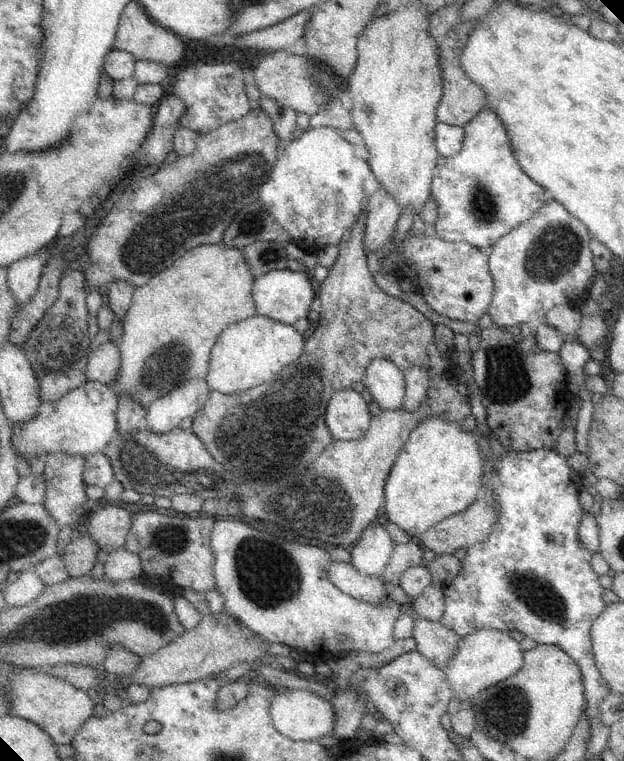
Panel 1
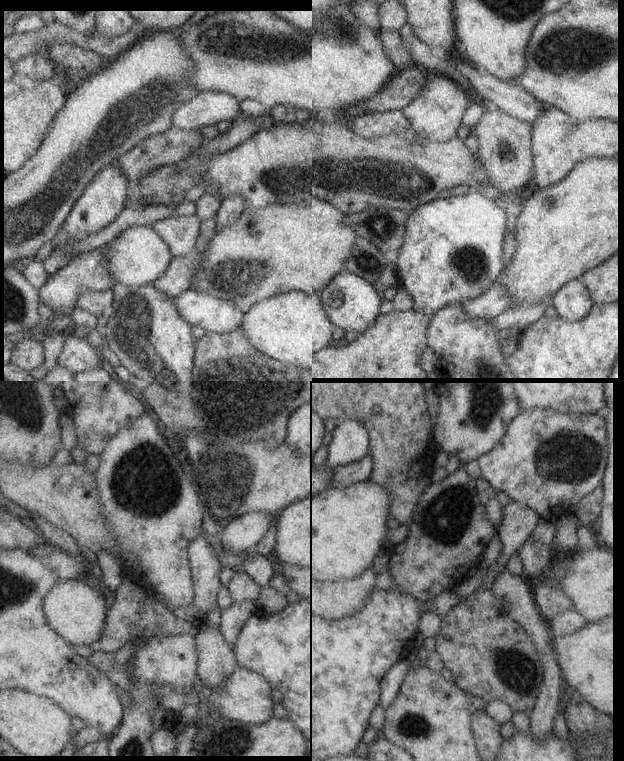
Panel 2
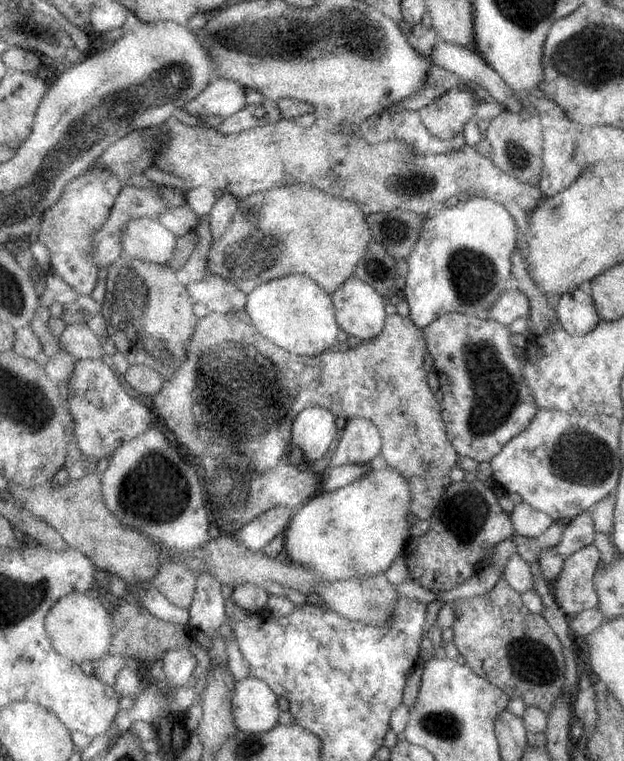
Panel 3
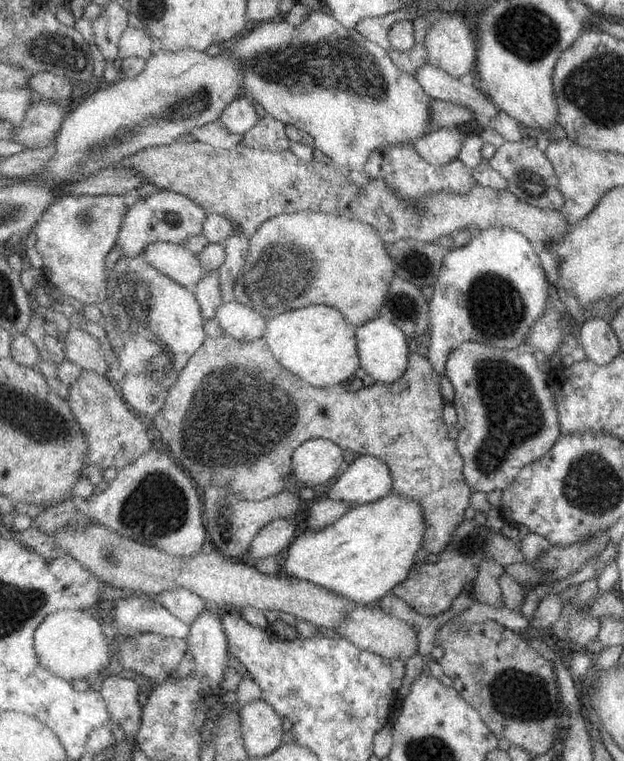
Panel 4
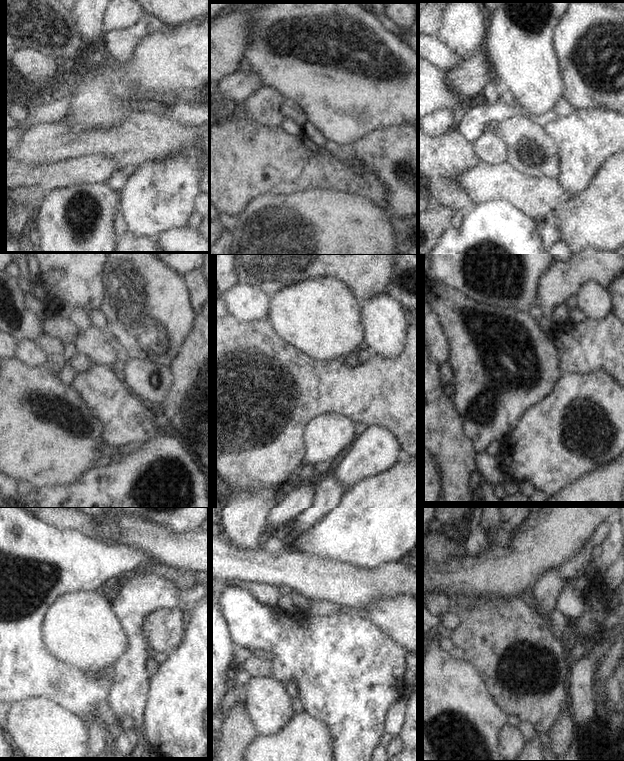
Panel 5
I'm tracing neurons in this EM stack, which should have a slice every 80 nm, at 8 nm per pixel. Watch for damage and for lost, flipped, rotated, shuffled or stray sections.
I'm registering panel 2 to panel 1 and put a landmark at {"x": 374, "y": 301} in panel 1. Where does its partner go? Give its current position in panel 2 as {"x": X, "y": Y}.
{"x": 405, "y": 365}

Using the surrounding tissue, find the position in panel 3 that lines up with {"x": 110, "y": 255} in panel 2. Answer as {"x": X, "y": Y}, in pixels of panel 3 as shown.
{"x": 107, "y": 239}

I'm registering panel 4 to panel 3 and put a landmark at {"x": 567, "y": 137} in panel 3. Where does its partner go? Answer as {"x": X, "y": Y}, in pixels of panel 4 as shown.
{"x": 577, "y": 166}

